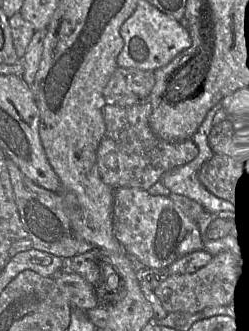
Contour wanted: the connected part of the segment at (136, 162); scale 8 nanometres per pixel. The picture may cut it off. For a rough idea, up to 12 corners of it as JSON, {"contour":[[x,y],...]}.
{"contour":[[149,101],[102,109],[102,181],[149,190],[198,156],[192,139],[168,141]]}

